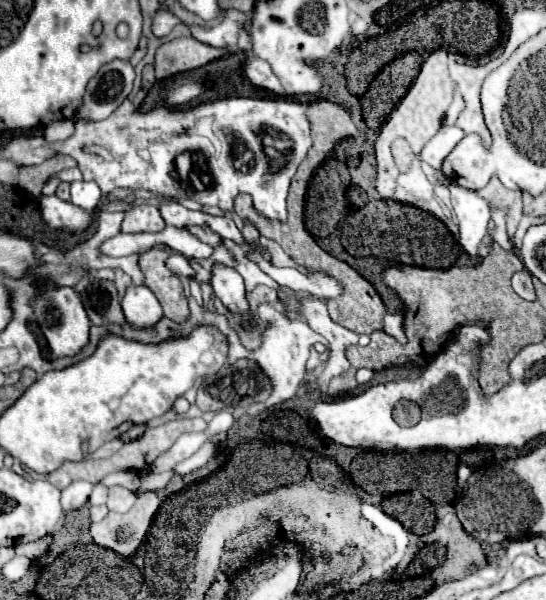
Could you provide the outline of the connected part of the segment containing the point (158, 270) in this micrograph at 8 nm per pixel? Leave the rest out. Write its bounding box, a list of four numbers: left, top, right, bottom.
[138,244,190,324]

